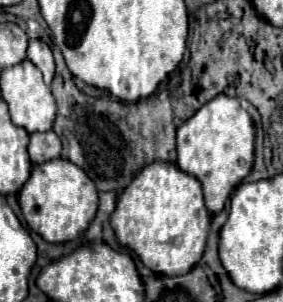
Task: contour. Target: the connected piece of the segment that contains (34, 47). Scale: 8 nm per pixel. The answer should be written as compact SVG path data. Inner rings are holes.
M33 40L33 42L29 42L27 58L41 70L43 80L49 86L53 76L55 76L55 60L53 60L51 48L45 42L41 42L41 40Z

